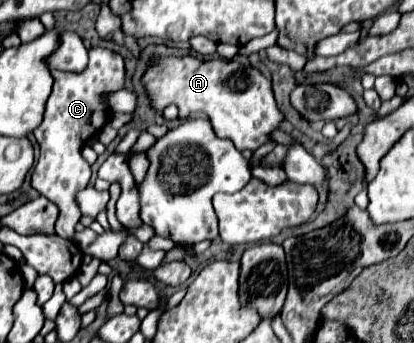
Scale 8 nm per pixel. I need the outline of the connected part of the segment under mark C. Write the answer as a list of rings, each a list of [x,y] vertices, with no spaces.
[[[91,48],[89,50],[89,64],[83,72],[63,72],[51,70],[55,80],[53,92],[47,100],[47,110],[43,116],[41,126],[33,130],[41,154],[31,176],[33,188],[41,192],[41,196],[49,198],[59,206],[59,220],[55,224],[55,232],[65,240],[73,238],[75,224],[81,218],[79,204],[75,204],[75,196],[89,184],[91,166],[83,160],[81,148],[83,144],[93,138],[109,118],[109,108],[103,102],[101,94],[121,90],[125,84],[125,66],[121,54],[109,48]]]

